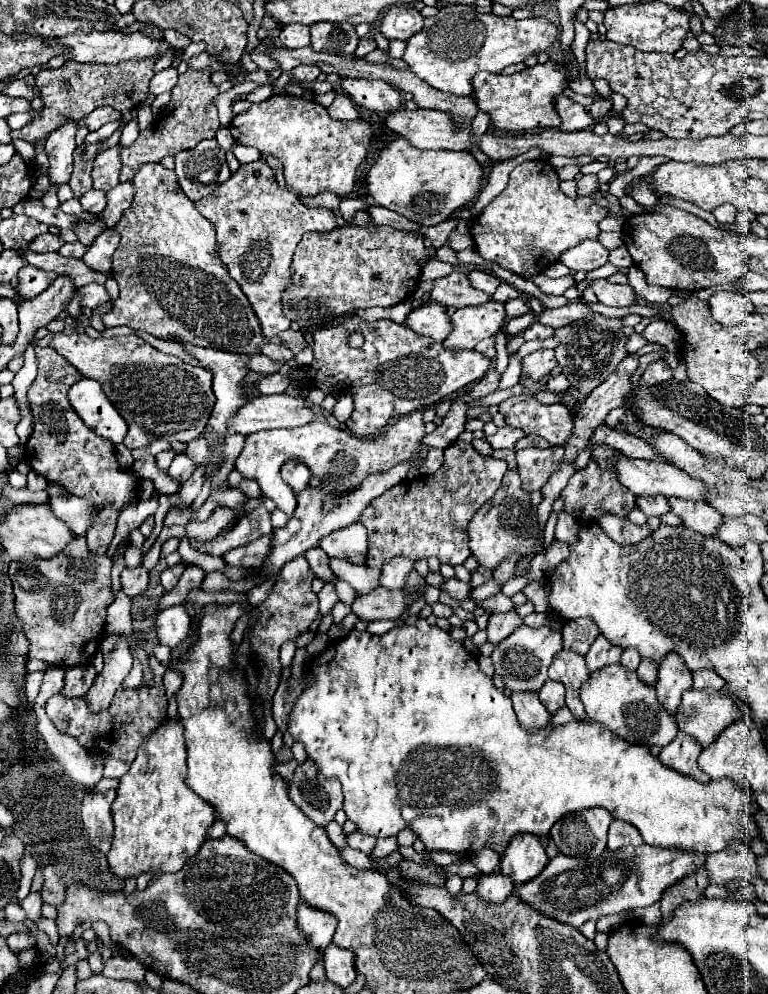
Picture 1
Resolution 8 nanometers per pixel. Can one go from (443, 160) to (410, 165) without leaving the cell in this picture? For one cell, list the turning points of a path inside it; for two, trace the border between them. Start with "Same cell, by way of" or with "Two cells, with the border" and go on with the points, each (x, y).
Same cell, by way of (428, 168)

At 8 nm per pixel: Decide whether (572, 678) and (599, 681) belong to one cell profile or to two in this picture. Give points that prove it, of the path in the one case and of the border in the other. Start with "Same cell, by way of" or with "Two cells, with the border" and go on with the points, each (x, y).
Two cells, with the border (586, 718), (584, 705), (581, 701), (579, 691), (582, 687), (582, 684), (585, 681), (587, 681), (587, 679), (589, 679), (590, 672)

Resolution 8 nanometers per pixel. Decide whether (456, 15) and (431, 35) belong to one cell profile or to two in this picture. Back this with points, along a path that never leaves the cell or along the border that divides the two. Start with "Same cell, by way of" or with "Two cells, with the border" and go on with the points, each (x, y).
Same cell, by way of (441, 24)

